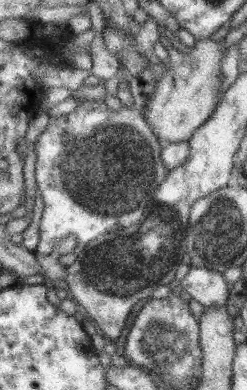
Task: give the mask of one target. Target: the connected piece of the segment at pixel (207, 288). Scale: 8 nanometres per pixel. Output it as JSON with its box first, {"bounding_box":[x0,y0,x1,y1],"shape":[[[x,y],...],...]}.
{"bounding_box":[179,265,230,308],"shape":[[[190,265],[179,285],[192,299],[198,301],[202,308],[227,307],[230,283],[224,280],[221,273]]]}

